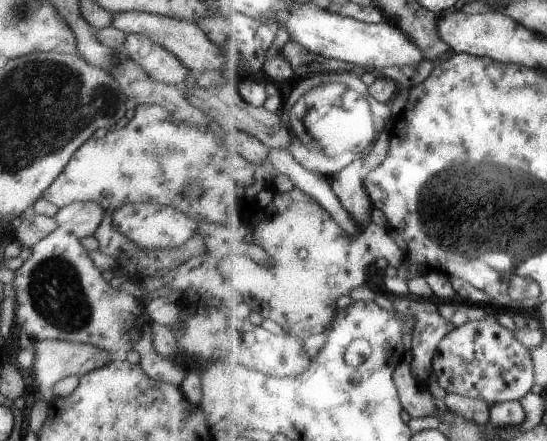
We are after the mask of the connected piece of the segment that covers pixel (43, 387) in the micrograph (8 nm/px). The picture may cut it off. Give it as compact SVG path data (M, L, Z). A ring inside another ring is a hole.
M37 340L34 345L34 366L35 379L39 383L39 392L43 400L49 404L56 396L54 395L54 386L68 376L81 376L95 369L110 363L115 356L106 353L90 344L81 344L78 342L67 342L64 340Z

